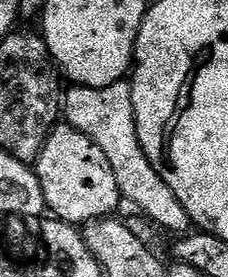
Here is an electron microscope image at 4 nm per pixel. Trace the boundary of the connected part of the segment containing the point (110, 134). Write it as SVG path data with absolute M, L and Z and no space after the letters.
M122 80L107 88L87 88L70 85L63 94L63 118L83 136L87 136L107 156L111 172L115 172L115 184L119 184L121 197L139 204L142 215L162 231L170 230L173 236L181 236L190 229L191 223L181 201L167 188L163 176L155 172L151 160L139 144L135 128L135 114L131 104L132 85Z

